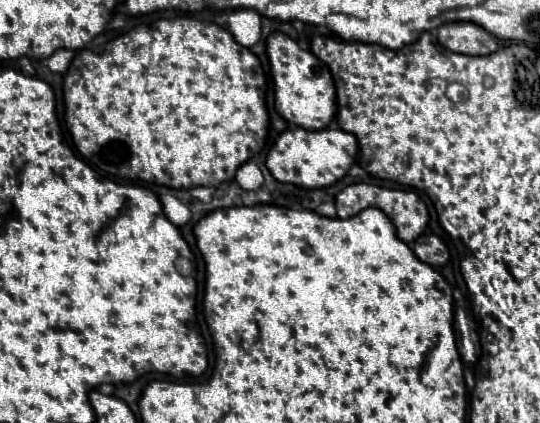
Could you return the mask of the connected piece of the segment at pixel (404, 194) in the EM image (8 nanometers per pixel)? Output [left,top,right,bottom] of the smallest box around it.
[335,183,427,243]

